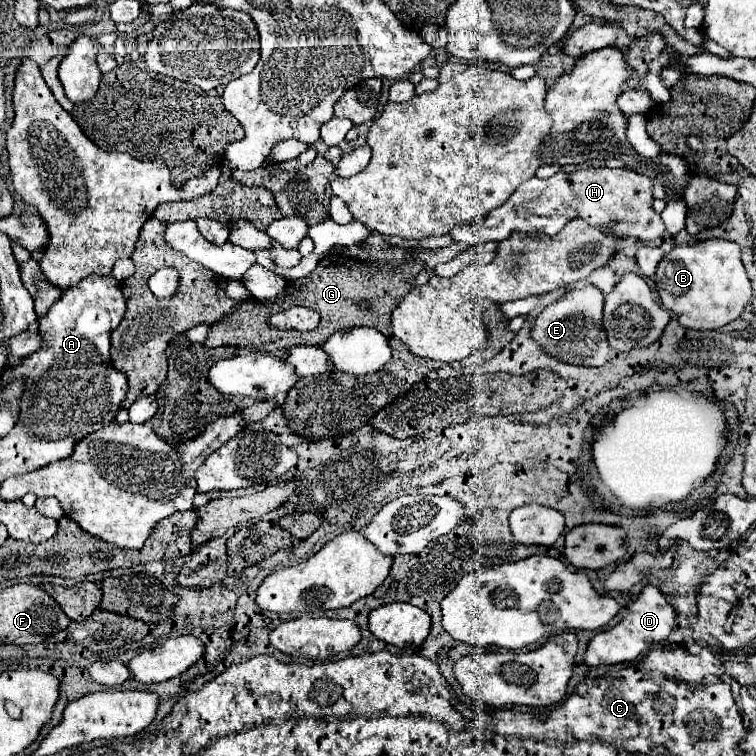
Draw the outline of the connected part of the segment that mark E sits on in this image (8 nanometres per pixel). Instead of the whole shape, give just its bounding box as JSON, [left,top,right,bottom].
[530,285,610,367]

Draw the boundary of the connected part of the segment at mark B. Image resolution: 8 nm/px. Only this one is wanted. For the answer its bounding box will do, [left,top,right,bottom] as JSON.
[656,239,752,329]

